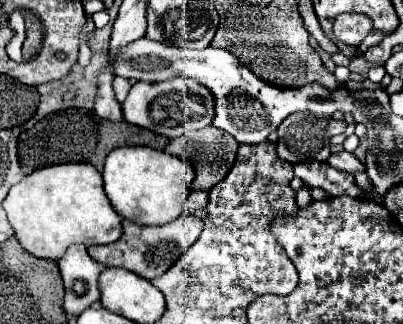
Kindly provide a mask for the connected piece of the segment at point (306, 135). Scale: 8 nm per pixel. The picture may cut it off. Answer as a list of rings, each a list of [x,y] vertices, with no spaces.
[[[310,113],[288,115],[278,127],[278,157],[290,163],[302,159],[326,161],[330,157],[330,135],[326,127],[328,119]]]

